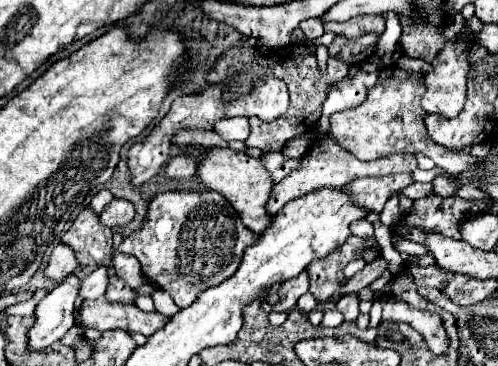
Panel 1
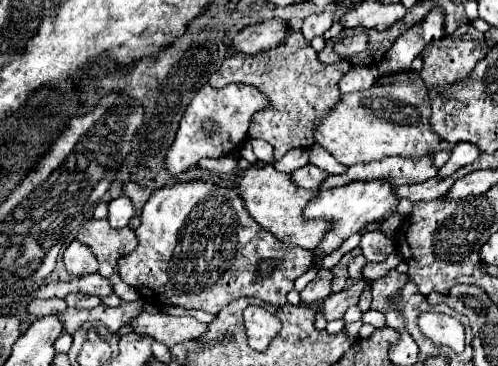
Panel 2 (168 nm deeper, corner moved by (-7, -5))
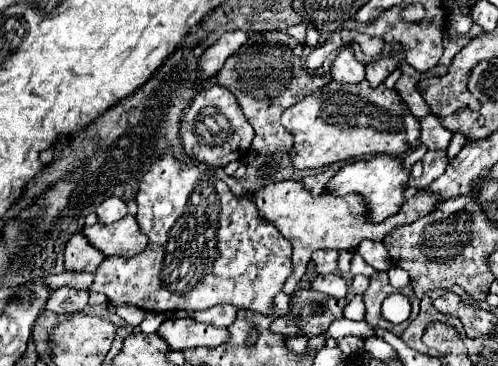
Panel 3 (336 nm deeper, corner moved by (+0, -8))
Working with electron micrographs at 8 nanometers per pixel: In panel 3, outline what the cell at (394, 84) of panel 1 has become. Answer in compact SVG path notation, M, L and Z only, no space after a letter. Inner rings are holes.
M331 80L305 100L285 108L281 124L293 134L289 160L299 170L323 168L333 162L363 156L403 156L417 146L421 134L419 120L401 106L397 90L389 90L385 84L371 88L365 80L351 86Z

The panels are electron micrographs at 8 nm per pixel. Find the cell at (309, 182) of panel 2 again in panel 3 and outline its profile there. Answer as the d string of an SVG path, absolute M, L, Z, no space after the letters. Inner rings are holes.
M323 170L323 172L319 172L317 176L305 176L303 178L303 186L313 194L313 196L317 196L317 194L323 194L325 190L327 190L327 182L331 180L335 176L335 170Z

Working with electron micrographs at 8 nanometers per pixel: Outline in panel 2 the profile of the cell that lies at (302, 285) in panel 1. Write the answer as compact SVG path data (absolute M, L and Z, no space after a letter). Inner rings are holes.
M322 269L322 271L318 273L318 277L316 277L314 281L310 281L310 283L306 285L306 289L300 291L302 303L304 303L304 305L312 305L312 303L316 303L316 301L326 299L326 297L330 295L330 279L332 279L330 271L328 271L328 269Z

